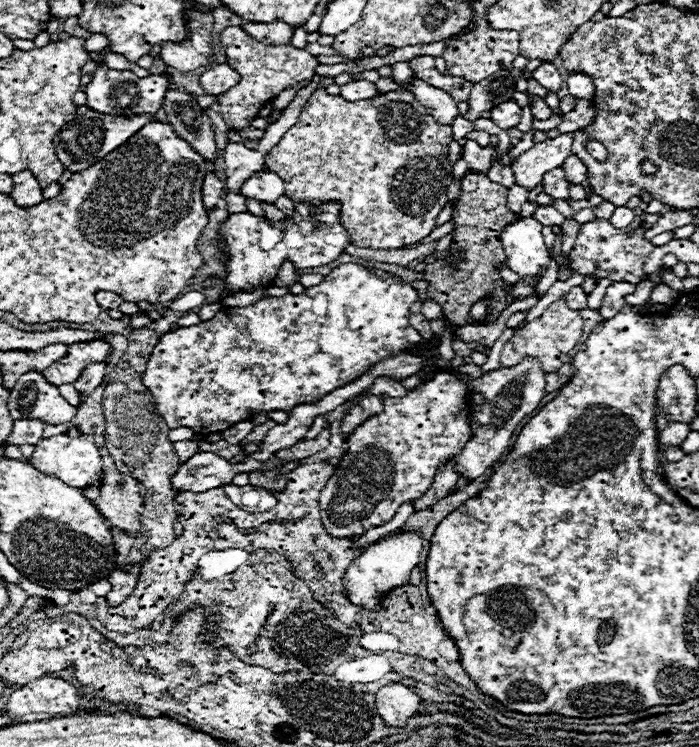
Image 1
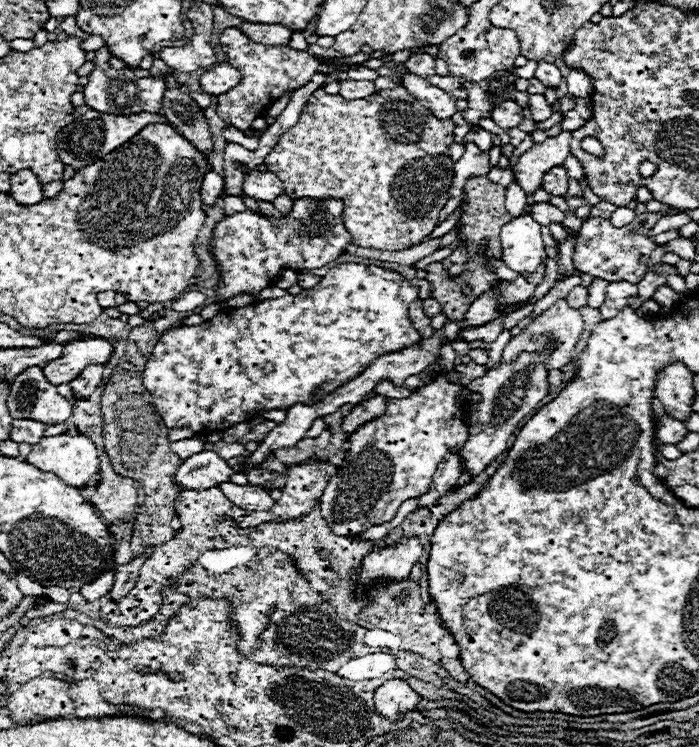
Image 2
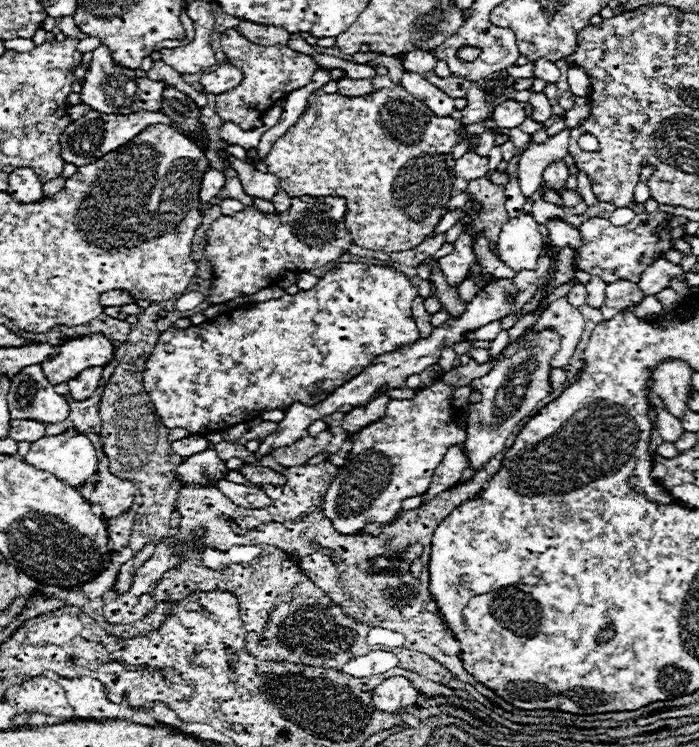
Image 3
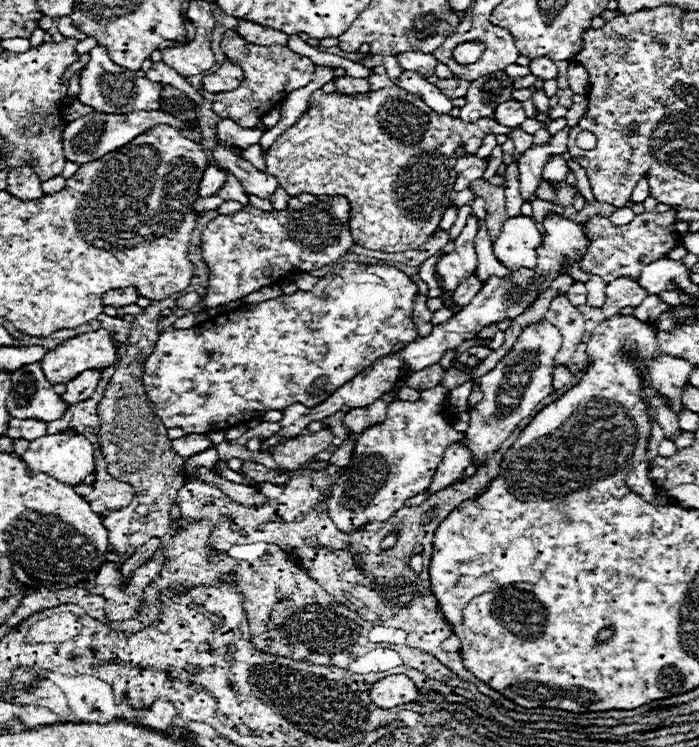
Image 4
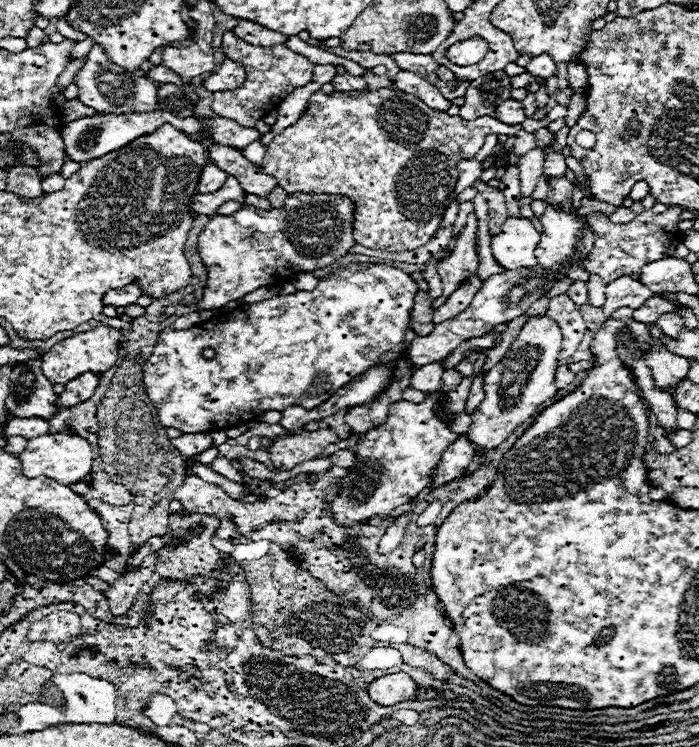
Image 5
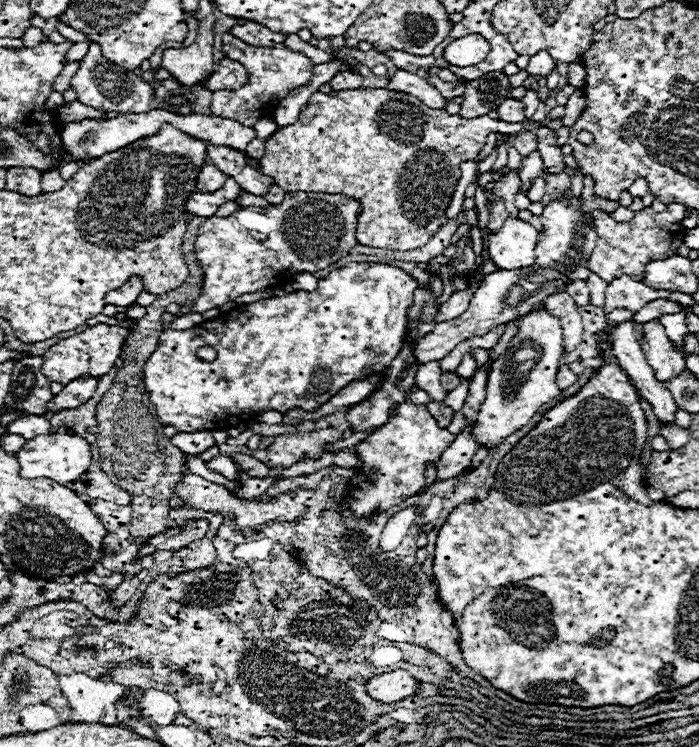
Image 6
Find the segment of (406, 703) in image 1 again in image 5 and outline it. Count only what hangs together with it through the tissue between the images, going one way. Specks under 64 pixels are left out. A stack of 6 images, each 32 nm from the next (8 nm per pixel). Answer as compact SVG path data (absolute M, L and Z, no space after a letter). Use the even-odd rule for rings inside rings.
M406 672L386 674L368 684L370 698L382 706L394 706L398 702L416 698L416 690L416 682Z

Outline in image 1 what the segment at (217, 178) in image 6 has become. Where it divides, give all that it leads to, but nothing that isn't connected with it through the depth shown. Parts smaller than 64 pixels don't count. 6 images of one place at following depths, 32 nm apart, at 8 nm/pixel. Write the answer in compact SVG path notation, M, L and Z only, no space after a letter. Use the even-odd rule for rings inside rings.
M208 172L204 176L204 184L202 184L202 198L204 198L204 204L208 208L216 208L218 202L222 200L224 196L224 182L214 174L214 172Z

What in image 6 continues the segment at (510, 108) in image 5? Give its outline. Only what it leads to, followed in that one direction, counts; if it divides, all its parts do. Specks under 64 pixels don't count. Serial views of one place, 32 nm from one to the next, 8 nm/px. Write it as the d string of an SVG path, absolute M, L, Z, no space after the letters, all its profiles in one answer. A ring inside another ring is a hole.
M506 98L498 108L496 108L496 116L504 122L522 122L524 120L524 102L516 100L516 98Z

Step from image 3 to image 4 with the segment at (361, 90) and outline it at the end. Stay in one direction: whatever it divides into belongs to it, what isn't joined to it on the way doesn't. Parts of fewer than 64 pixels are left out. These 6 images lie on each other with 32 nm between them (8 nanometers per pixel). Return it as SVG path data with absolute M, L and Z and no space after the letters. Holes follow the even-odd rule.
M336 76L334 80L336 92L342 94L358 94L358 92L368 92L370 84L366 78L352 78L352 76Z

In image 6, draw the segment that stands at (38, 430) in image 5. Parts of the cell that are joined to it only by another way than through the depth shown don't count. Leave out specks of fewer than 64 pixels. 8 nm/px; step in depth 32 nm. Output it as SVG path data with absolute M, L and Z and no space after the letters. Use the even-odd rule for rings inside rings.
M26 416L8 428L8 434L20 434L26 440L40 434L50 434L50 432L52 432L52 426L46 416Z

